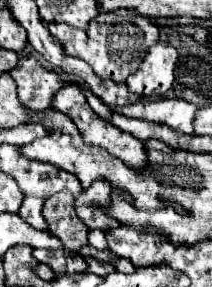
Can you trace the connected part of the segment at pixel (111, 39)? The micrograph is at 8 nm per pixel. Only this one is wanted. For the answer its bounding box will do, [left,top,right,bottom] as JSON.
[48,16,158,82]

